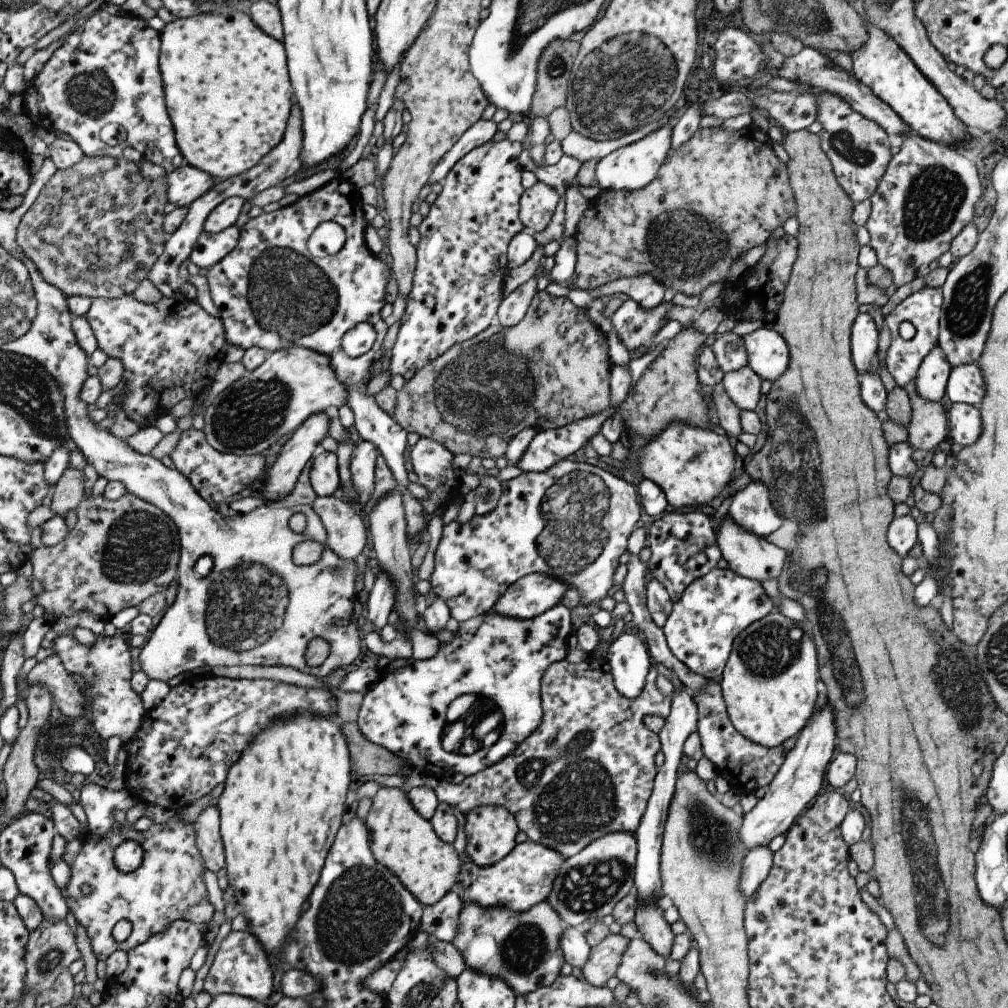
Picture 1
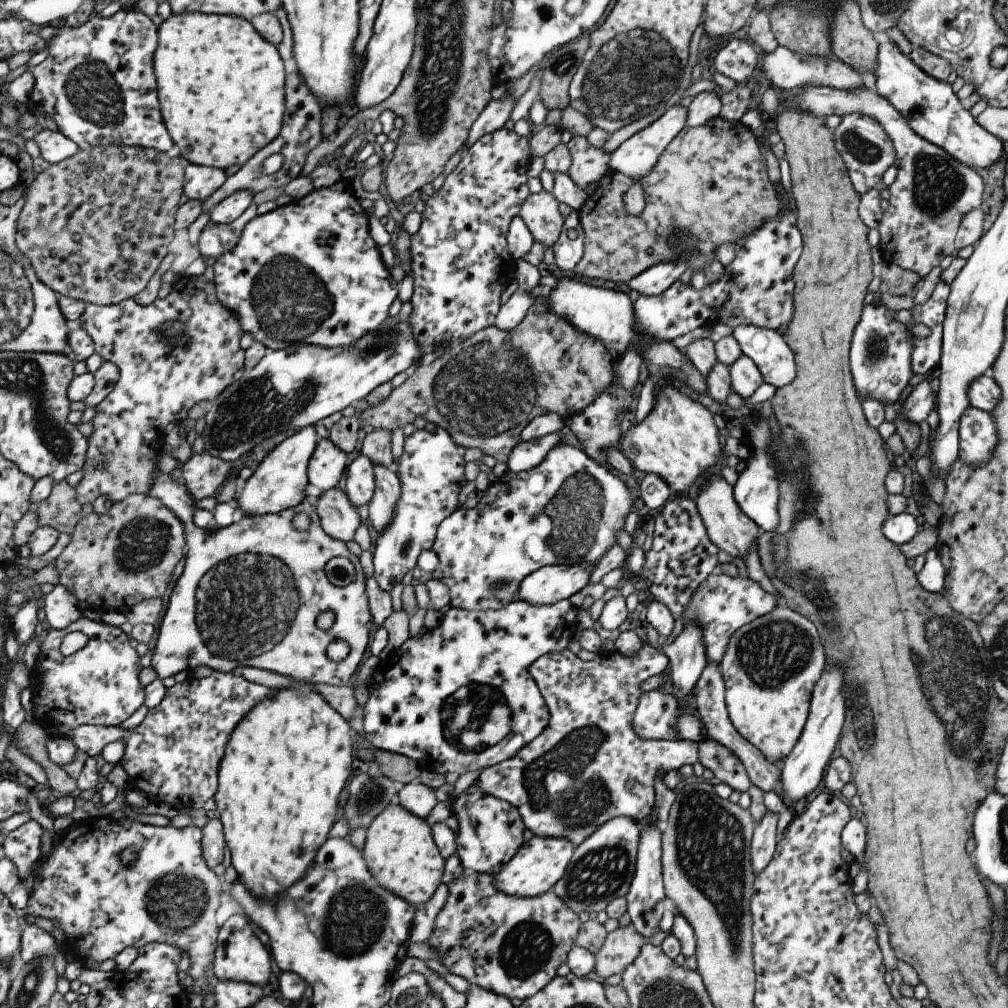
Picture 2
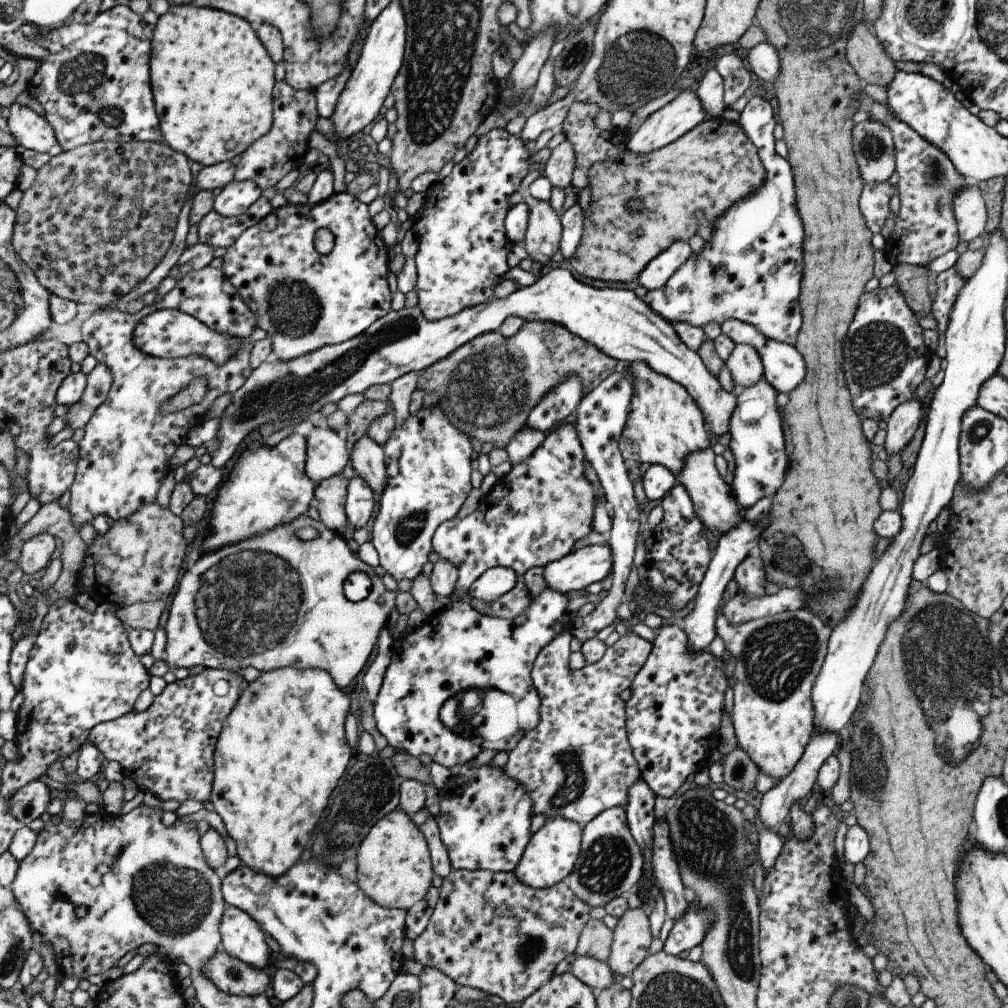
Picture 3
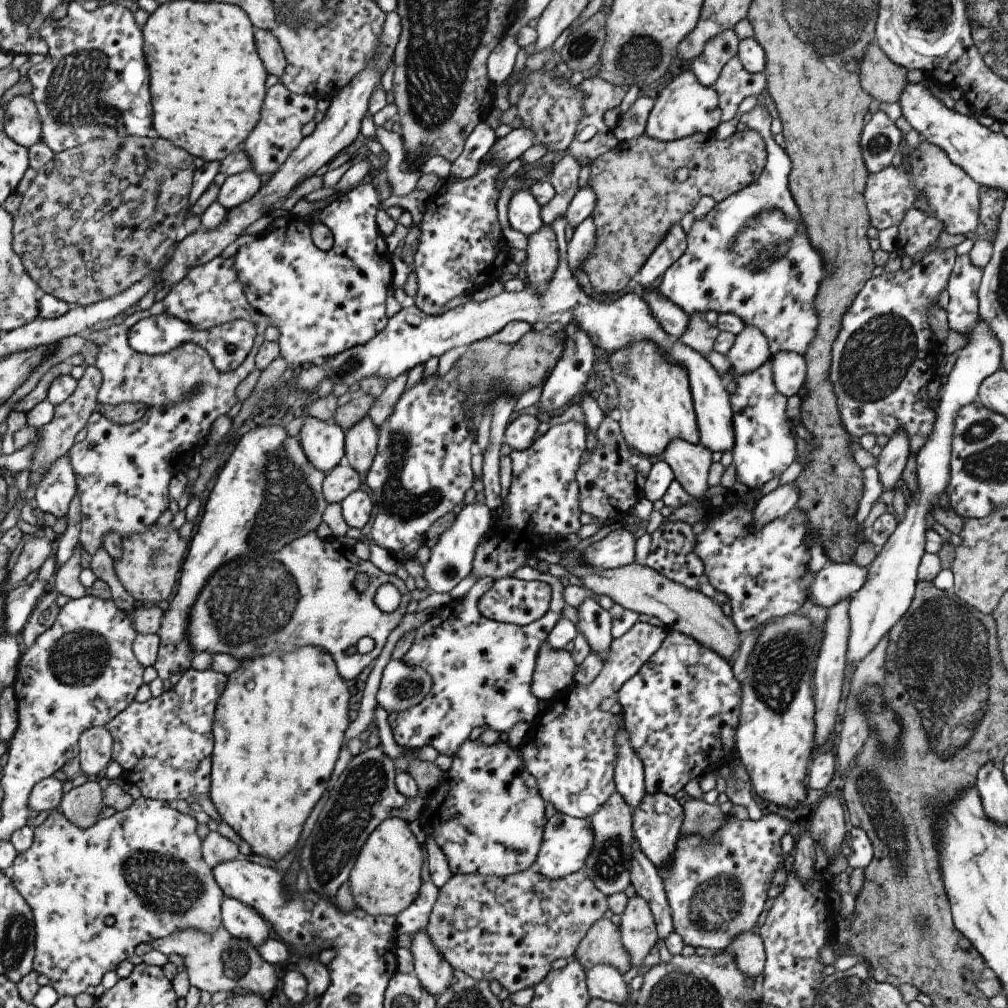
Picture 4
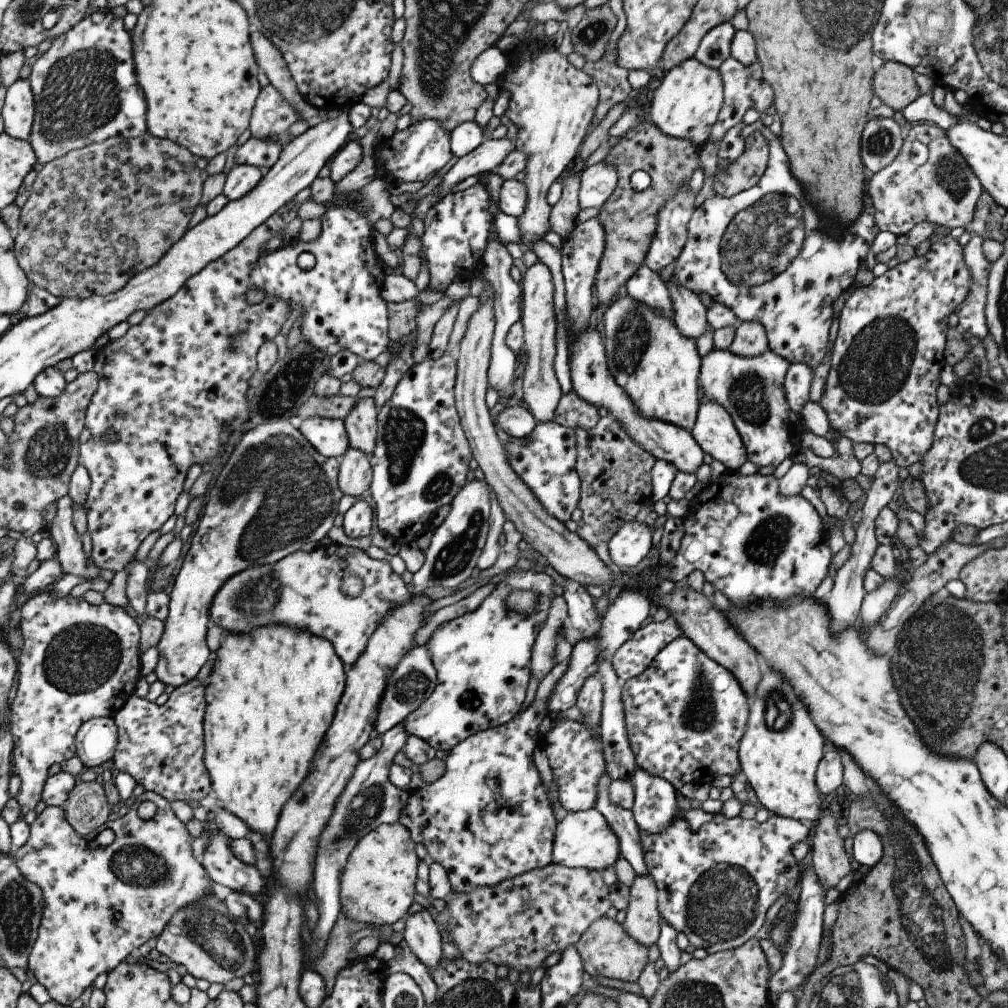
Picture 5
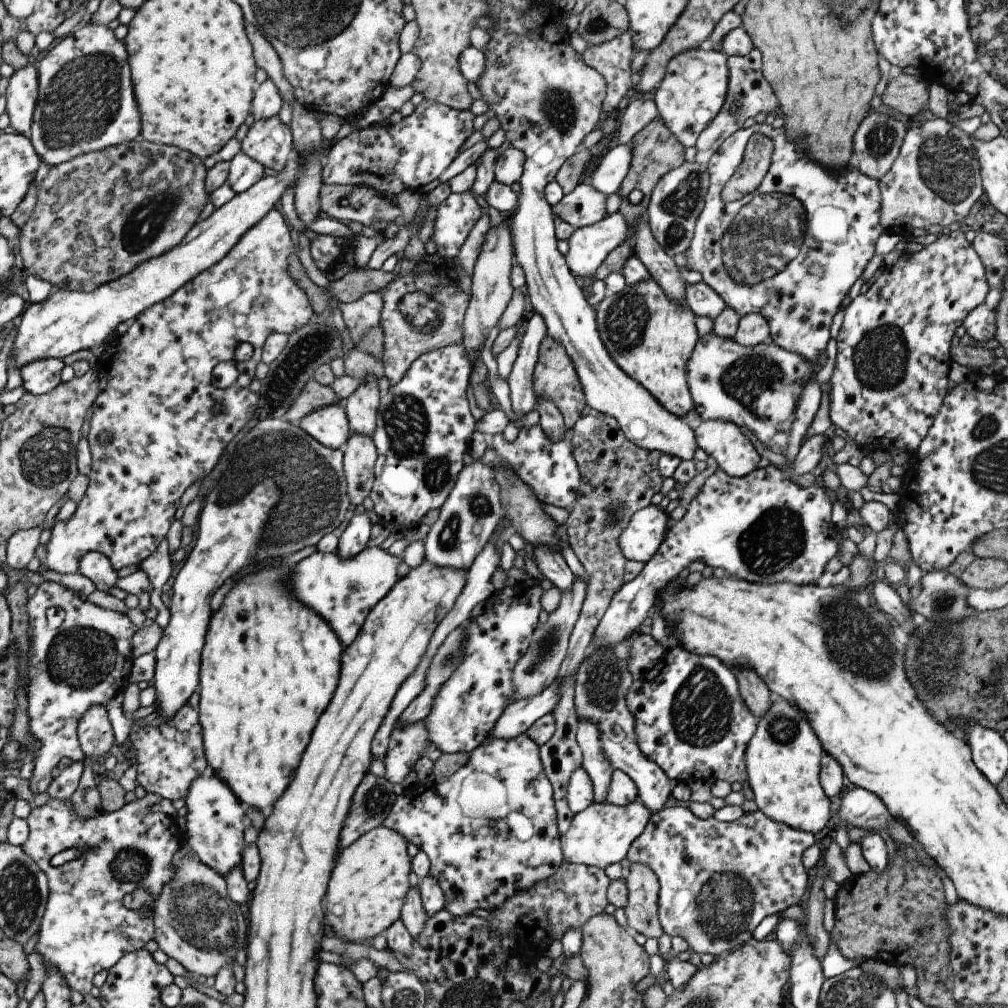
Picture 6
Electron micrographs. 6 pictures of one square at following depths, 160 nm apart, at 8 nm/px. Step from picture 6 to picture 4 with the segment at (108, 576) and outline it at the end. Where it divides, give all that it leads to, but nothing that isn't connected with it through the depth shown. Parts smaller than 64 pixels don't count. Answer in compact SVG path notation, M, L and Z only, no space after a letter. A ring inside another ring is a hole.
M60 458L39 483L33 482L32 505L55 517L69 514L69 506L77 494L77 476L71 466L71 458Z

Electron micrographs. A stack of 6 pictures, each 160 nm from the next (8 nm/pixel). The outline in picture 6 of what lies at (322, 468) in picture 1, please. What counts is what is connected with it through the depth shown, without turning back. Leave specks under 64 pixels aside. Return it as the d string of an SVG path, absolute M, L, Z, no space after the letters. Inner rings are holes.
M343 403L316 408L299 419L297 425L317 442L330 449L343 448L351 433Z

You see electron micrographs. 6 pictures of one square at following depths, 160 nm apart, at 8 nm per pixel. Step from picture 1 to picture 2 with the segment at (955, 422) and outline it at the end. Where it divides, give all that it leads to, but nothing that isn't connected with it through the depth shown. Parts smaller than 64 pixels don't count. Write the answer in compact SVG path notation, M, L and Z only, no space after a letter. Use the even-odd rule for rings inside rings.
M967 407L958 424L958 456L970 467L984 465L991 458L997 444L997 432L991 414L975 407Z

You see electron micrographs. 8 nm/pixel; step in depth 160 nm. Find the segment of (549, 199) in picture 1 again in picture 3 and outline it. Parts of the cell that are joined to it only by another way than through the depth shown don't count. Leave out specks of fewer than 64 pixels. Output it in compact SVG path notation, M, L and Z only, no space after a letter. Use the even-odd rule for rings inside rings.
M525 196L524 201L527 206L527 227L521 245L532 262L545 266L558 251L560 216L554 212L549 202L534 200L528 196Z

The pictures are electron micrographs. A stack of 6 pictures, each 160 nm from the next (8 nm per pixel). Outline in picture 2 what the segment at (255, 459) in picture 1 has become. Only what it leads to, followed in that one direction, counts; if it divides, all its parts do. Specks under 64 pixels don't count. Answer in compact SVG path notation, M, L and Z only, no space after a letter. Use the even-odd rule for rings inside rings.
M203 450L182 463L180 481L193 500L214 497L237 465L212 457Z

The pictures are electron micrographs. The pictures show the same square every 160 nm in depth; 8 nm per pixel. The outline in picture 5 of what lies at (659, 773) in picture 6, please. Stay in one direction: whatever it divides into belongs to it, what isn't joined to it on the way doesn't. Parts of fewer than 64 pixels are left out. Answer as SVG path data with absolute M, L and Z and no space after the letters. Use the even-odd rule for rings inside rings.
M635 767L634 773L630 776L629 782L632 786L632 806L630 809L631 817L638 826L639 831L655 834L664 828L679 815L686 821L694 823L706 823L711 821L714 814L704 812L702 809L689 809L683 811L675 804L676 791L664 778L649 774L645 769Z

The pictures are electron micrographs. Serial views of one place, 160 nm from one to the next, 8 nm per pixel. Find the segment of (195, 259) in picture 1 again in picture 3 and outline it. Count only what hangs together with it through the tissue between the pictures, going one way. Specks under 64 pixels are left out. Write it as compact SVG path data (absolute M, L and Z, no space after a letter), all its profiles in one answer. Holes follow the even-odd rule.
M266 196L255 200L247 211L239 216L227 218L211 210L197 224L198 242L209 244L214 250L220 247L227 248L237 240L241 232L257 224L269 212L272 212L272 209Z

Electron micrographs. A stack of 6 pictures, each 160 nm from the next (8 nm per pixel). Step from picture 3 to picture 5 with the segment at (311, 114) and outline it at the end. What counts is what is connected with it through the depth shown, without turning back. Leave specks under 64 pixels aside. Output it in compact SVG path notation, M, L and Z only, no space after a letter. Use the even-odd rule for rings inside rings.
M269 83L260 88L248 120L250 136L275 139L281 146L291 140L287 128L298 120L296 112Z

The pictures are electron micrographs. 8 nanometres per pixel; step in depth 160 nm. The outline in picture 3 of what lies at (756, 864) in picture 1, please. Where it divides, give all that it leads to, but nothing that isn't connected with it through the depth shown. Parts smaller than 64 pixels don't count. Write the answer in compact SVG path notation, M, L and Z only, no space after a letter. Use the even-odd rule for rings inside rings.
M815 730L815 732L812 732L805 746L803 755L791 772L779 781L777 786L773 786L773 790L767 790L767 792L763 793L761 805L756 814L761 826L776 832L778 825L787 821L791 804L801 800L801 798L811 791L813 784L816 782L817 770L821 767L821 764L833 754L837 746L837 735L838 734L833 734L833 732L827 732L827 730Z

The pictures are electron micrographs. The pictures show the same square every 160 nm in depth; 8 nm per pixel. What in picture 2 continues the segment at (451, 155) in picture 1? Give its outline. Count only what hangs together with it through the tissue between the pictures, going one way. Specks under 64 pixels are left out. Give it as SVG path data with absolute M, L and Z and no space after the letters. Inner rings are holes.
M507 90L499 99L490 99L471 125L468 137L464 142L467 145L467 149L484 134L503 127L503 124L509 118L509 114L511 114L511 110L513 110L515 102L509 96Z

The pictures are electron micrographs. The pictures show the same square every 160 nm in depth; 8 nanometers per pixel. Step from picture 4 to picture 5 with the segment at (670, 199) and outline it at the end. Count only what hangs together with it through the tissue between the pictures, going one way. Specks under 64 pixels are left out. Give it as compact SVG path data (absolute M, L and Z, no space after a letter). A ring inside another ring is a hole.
M646 119L621 136L604 157L603 161L616 168L618 179L611 196L600 206L595 217L605 233L603 254L594 274L595 294L601 304L607 306L612 303L618 288L643 263L655 232L657 209L673 194L677 185L687 185L693 169L700 168L698 152L702 147L685 139L667 136ZM759 131L745 140L741 154L725 164L717 164L712 181L712 192L721 197L732 197L757 184L768 161L768 142ZM635 170L647 172L650 178L649 186L640 192L633 192L629 185L629 176Z

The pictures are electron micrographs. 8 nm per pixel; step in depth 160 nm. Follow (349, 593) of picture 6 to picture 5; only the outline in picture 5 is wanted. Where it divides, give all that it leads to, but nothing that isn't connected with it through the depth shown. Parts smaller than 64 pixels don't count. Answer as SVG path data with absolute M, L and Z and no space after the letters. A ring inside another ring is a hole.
M329 543L327 546L315 546L313 552L295 551L295 554L285 556L277 564L269 566L253 566L237 576L231 576L227 582L221 585L221 588L213 597L209 607L209 616L212 623L215 623L227 630L228 633L249 632L255 626L261 624L271 624L271 622L281 622L287 626L295 628L305 628L307 632L320 636L328 640L335 651L335 654L345 662L345 667L352 665L354 660L364 651L365 643L381 617L397 603L409 600L412 589L401 581L389 567L388 561L370 558L364 550L347 547L335 543ZM341 574L351 574L359 576L363 586L363 592L351 598L341 594Z

